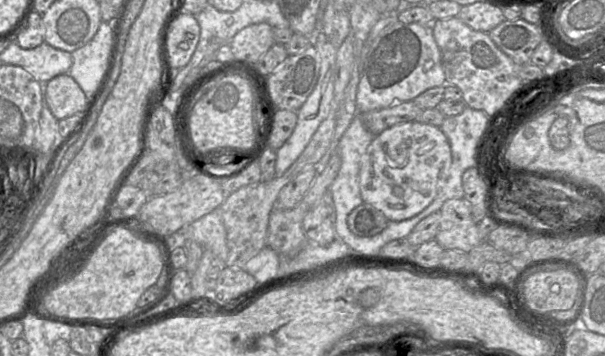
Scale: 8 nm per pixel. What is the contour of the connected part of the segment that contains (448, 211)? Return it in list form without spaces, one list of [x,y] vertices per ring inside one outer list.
[[[464,199],[447,200],[440,209],[440,224],[434,240],[444,250],[466,253],[479,246],[483,239],[471,214],[470,204]]]

